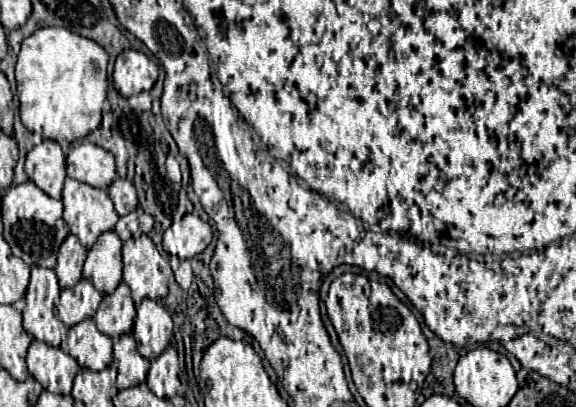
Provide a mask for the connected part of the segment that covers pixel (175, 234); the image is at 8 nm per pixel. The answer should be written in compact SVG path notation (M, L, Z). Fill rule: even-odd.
M189 213L181 221L175 221L163 233L163 249L179 259L191 259L211 243L213 231L199 215Z

